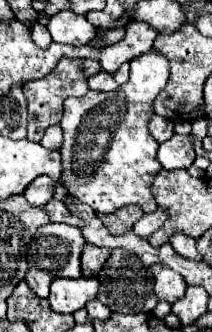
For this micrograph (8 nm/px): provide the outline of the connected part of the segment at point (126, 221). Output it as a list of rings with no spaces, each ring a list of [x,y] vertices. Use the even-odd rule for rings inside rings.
[[[125,205],[125,207],[117,209],[117,211],[111,213],[111,215],[101,215],[101,213],[99,213],[97,217],[103,221],[103,225],[105,225],[113,235],[123,235],[123,233],[131,231],[131,227],[139,221],[141,215],[143,215],[143,211],[141,211],[139,205]]]

